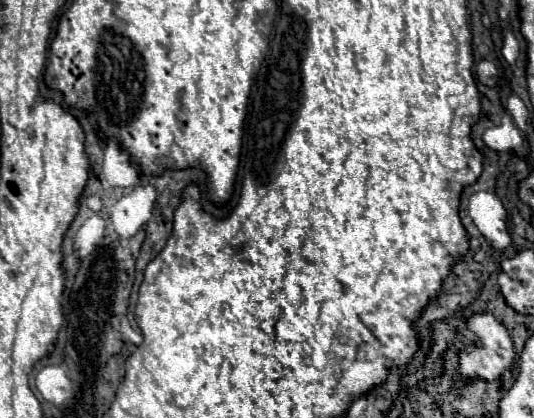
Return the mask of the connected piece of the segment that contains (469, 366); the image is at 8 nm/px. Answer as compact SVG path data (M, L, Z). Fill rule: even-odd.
M475 314L467 320L467 328L478 337L478 343L462 347L458 352L460 364L458 372L464 378L464 382L473 379L495 380L503 374L503 370L509 370L513 366L515 352L512 339L509 338L503 324L499 324L491 314Z

